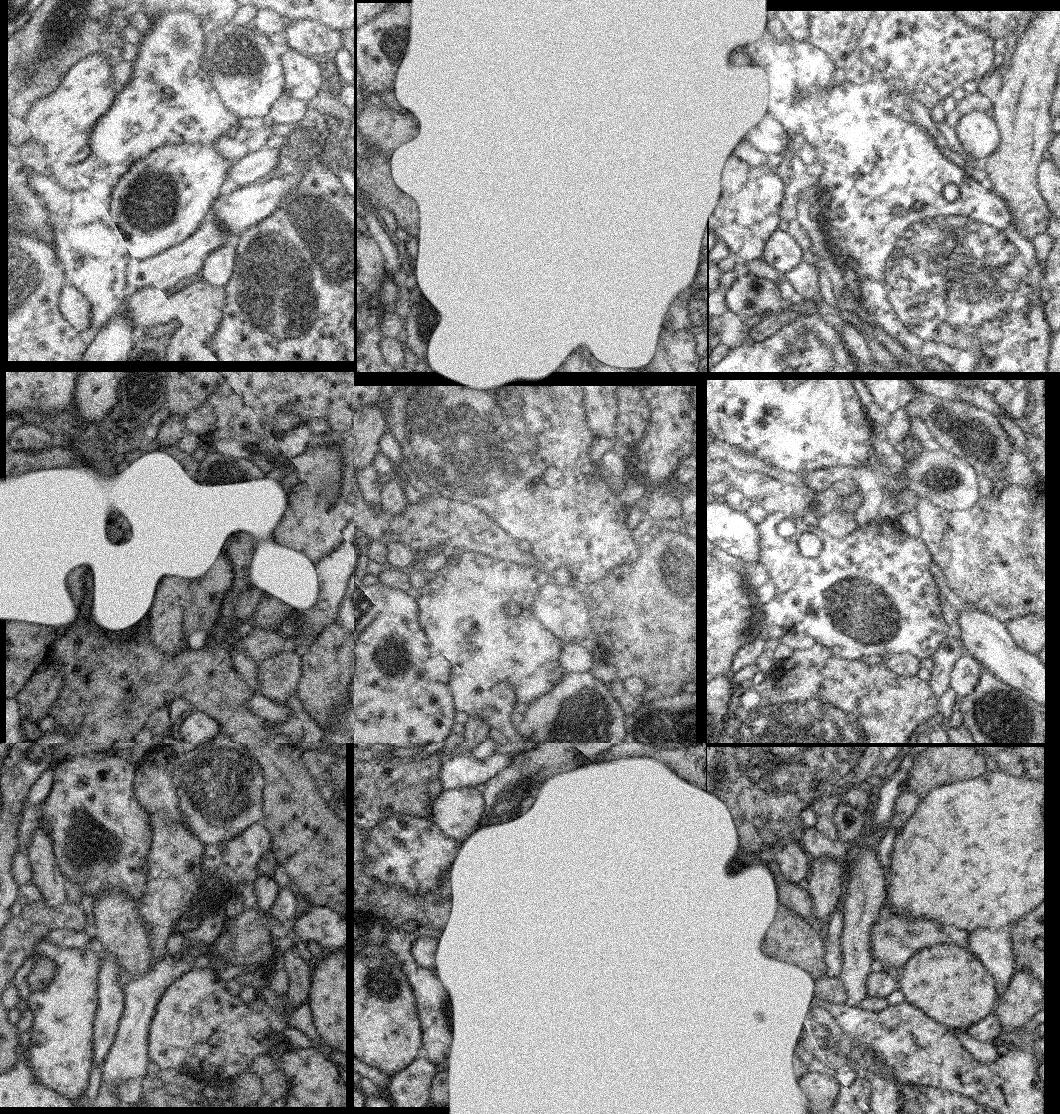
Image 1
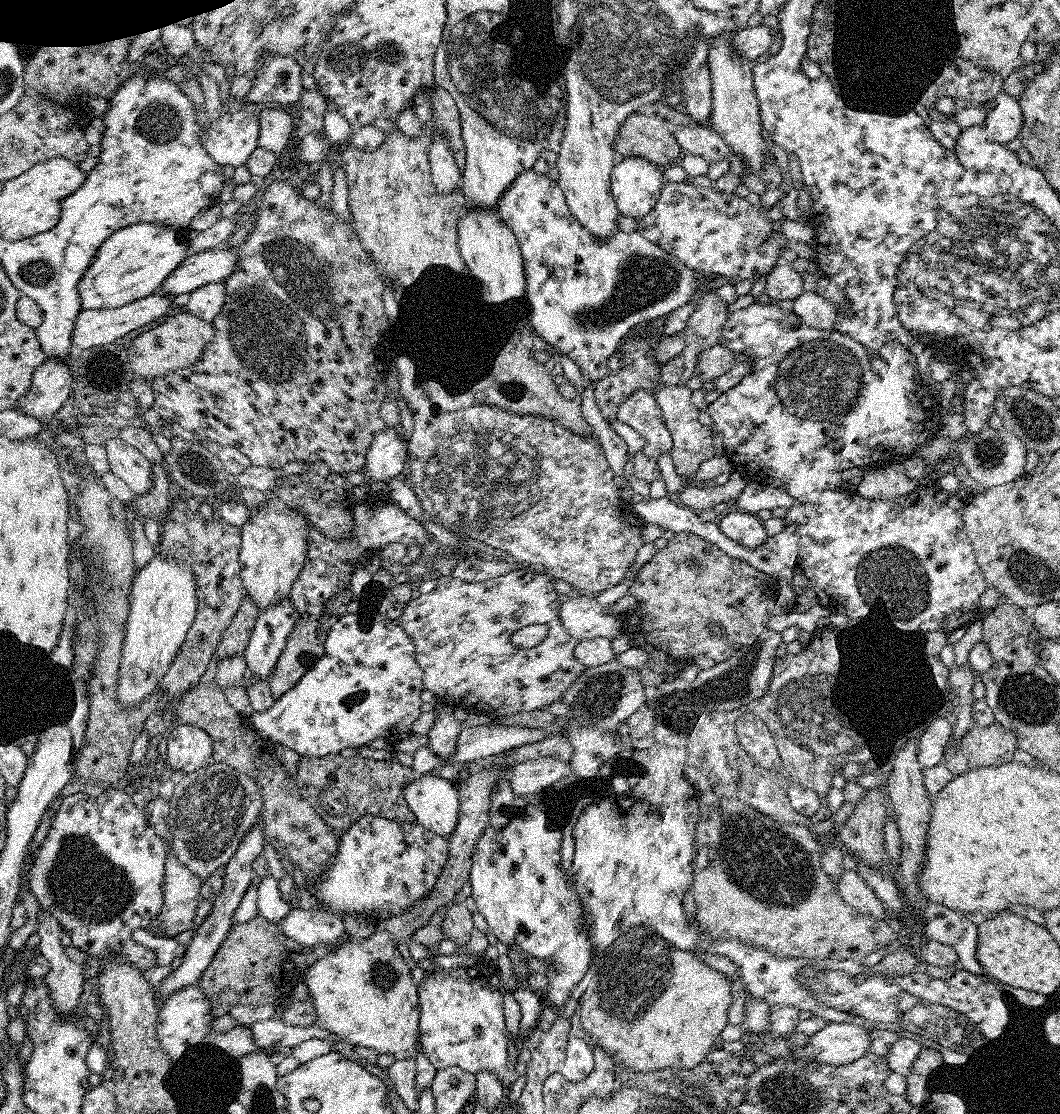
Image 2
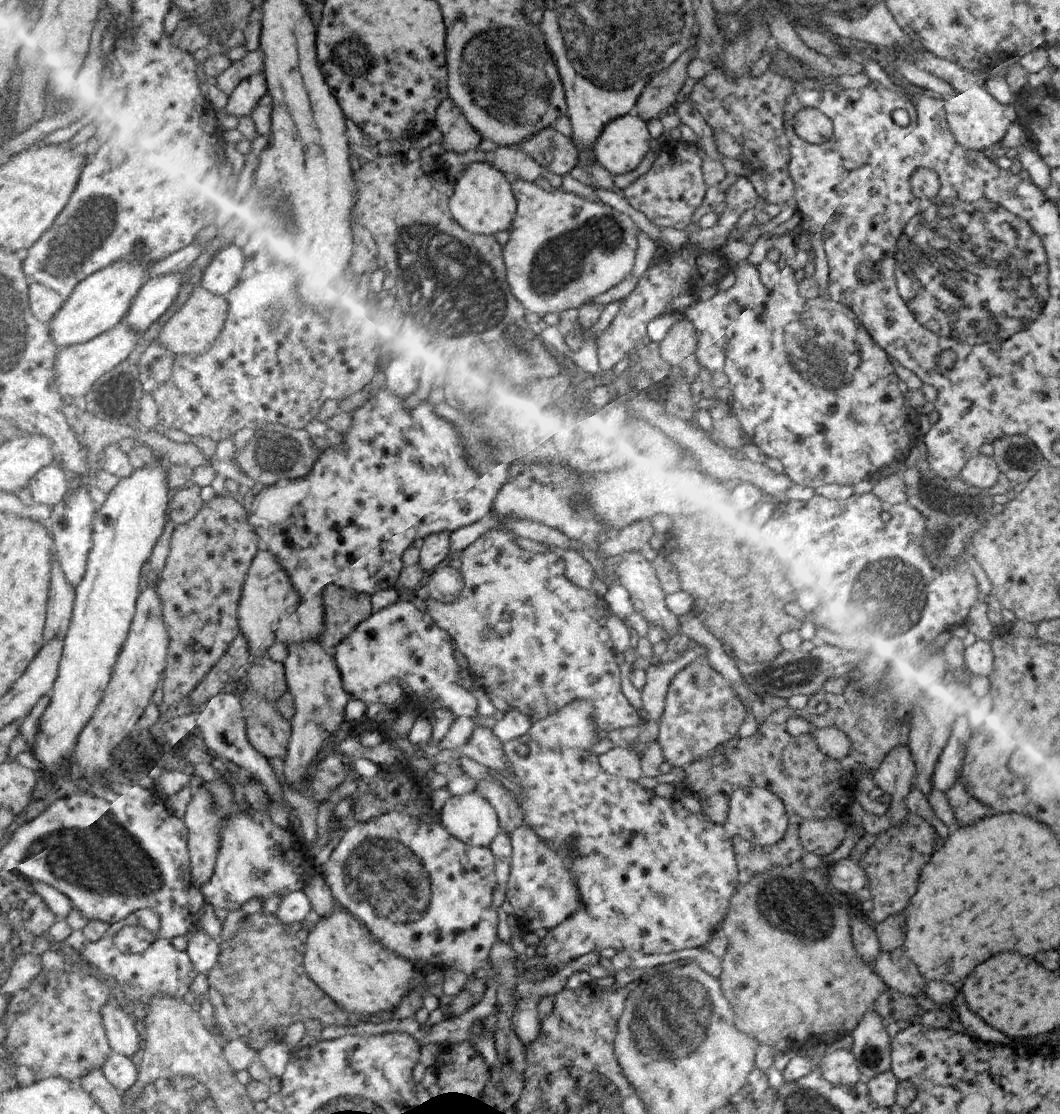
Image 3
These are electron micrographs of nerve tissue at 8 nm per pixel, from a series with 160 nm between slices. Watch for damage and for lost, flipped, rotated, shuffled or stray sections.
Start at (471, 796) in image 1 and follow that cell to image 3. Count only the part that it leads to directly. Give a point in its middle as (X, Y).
(470, 817)

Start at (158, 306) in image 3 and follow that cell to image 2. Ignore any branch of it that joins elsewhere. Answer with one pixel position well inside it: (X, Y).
(211, 267)

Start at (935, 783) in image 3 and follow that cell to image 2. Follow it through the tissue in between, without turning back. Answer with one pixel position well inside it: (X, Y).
(937, 737)

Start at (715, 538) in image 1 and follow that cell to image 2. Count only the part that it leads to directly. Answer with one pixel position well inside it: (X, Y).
(743, 527)

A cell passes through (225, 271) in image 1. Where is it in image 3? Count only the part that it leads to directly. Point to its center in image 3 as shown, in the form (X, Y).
(226, 268)

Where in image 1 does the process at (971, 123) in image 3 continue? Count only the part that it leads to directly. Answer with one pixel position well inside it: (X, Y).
(979, 135)

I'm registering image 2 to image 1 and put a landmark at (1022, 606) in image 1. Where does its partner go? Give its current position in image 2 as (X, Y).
(1051, 582)

